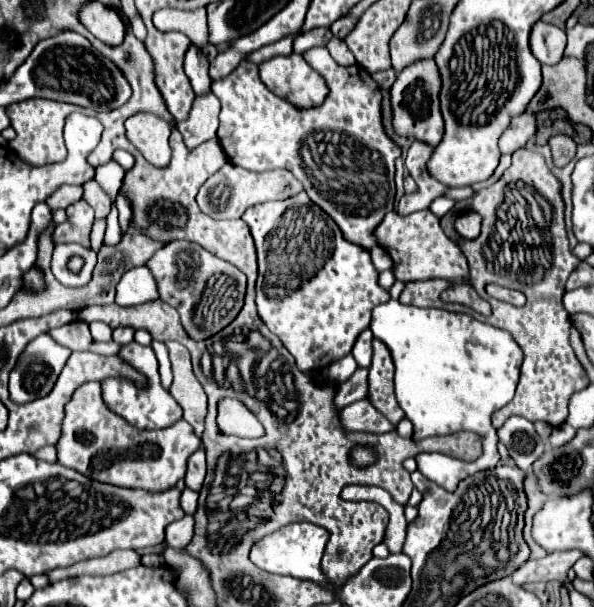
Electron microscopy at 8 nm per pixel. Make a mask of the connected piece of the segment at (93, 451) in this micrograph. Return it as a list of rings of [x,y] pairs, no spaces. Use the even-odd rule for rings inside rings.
[[[87,382],[73,394],[73,400],[65,406],[63,436],[57,442],[59,462],[73,468],[93,480],[143,490],[167,490],[185,476],[187,460],[201,448],[201,440],[185,420],[163,430],[139,430],[133,428],[121,416],[109,412],[101,400],[99,382]]]

